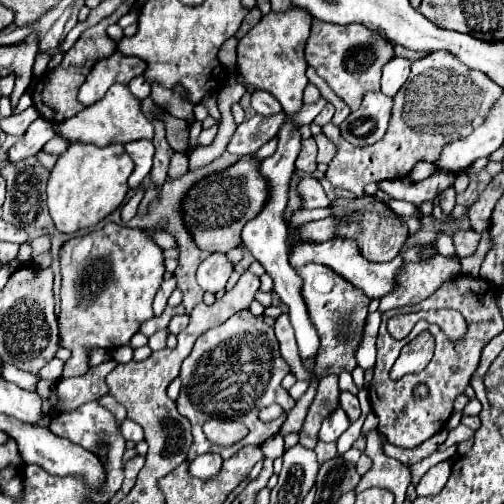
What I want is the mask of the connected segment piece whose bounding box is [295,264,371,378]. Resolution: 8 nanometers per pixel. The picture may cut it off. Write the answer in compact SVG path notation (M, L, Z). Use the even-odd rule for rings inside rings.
M305 264L303 268L295 268L295 272L299 272L299 276L303 280L303 300L307 304L309 318L321 338L313 374L317 378L323 378L329 374L341 374L343 370L351 372L357 366L353 352L361 338L361 330L363 330L365 318L367 318L367 306L371 300L363 292L359 292L355 286L351 286L347 280L343 280L343 276L339 276L337 272L333 272L331 268L327 268L323 264ZM343 320L349 320L349 324L353 328L351 334L343 332L345 330Z

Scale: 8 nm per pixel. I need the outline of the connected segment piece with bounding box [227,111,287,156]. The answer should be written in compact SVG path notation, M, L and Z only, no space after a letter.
M284 111L273 116L260 116L256 114L251 120L245 120L237 126L227 150L237 156L255 154L263 144L277 136L279 128L283 126L287 115Z

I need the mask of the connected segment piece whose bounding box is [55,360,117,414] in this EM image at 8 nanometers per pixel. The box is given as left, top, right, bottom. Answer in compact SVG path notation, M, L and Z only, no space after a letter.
M107 360L107 362L101 362L97 366L91 366L83 376L59 378L55 382L55 392L59 398L59 414L73 412L73 408L79 408L79 406L107 394L105 376L113 368L117 368L117 362Z

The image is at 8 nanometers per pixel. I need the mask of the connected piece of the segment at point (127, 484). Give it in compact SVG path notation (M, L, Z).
M135 456L131 458L127 464L125 464L125 480L123 480L123 486L121 486L121 492L127 494L133 486L135 486L135 480L137 480L137 474L139 470L143 468L145 464L145 458L143 456Z

